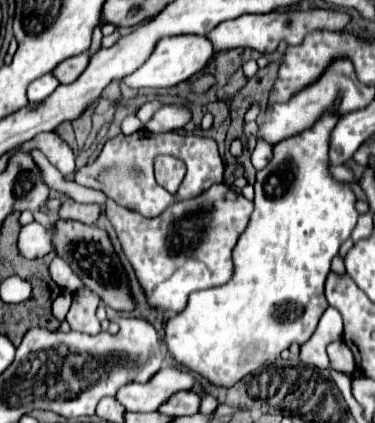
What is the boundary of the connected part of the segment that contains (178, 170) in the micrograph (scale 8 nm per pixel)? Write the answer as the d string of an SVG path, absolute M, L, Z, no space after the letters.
M157 157L155 159L155 179L161 187L165 187L169 193L177 193L181 181L185 177L185 165L177 157Z

